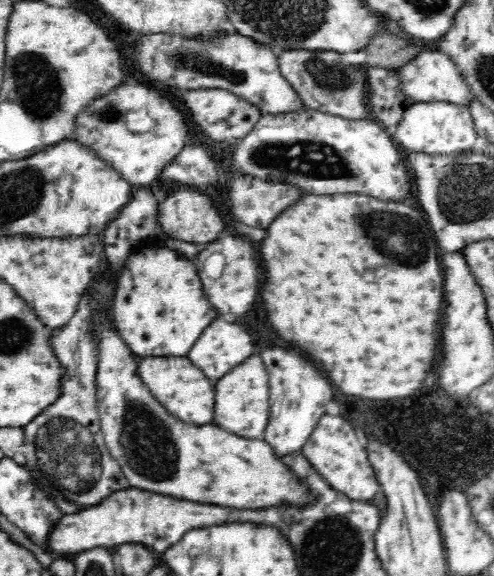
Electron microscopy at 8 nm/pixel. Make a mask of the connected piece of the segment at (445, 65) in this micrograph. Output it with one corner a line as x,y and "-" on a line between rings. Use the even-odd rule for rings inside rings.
437,49
437,51
425,51
413,61
409,61
399,68
401,72
401,86
416,102
445,101
455,105
469,105
475,101
476,97
469,84
463,78
461,66
447,53

